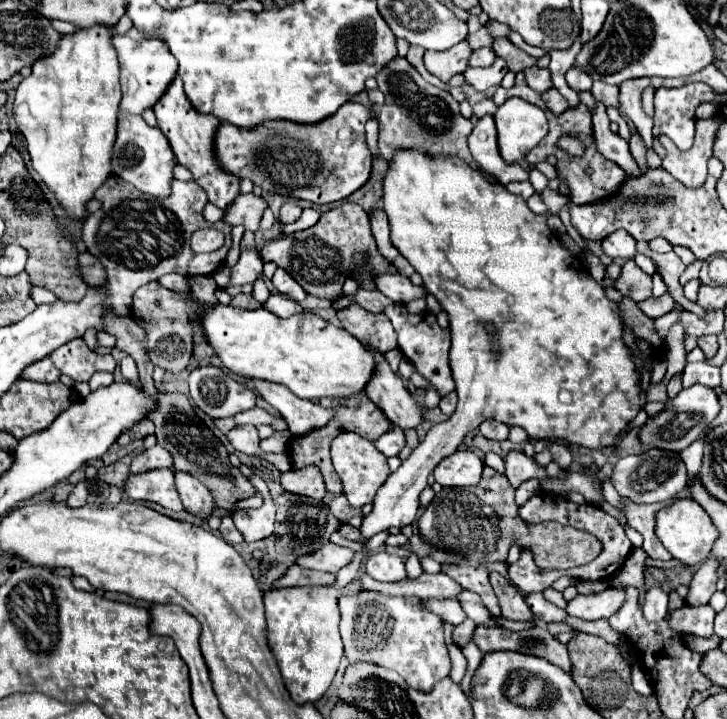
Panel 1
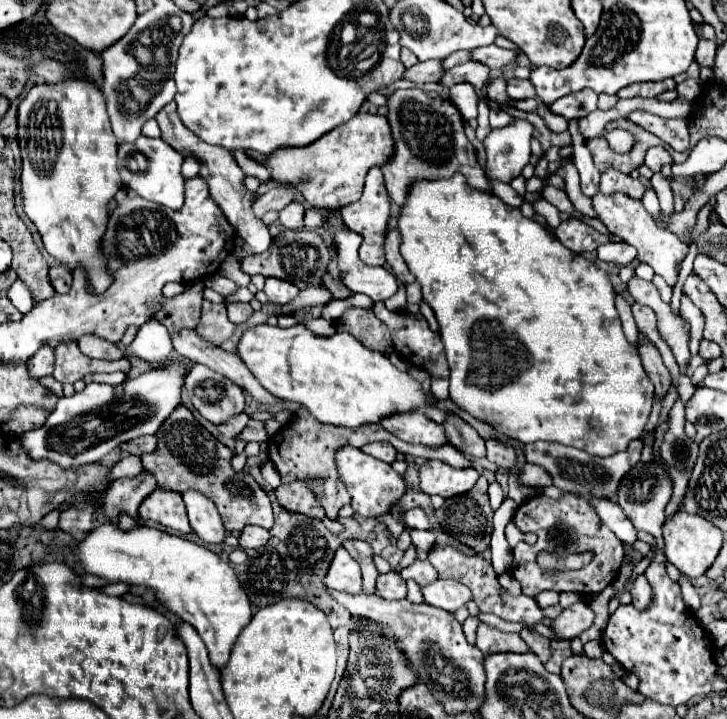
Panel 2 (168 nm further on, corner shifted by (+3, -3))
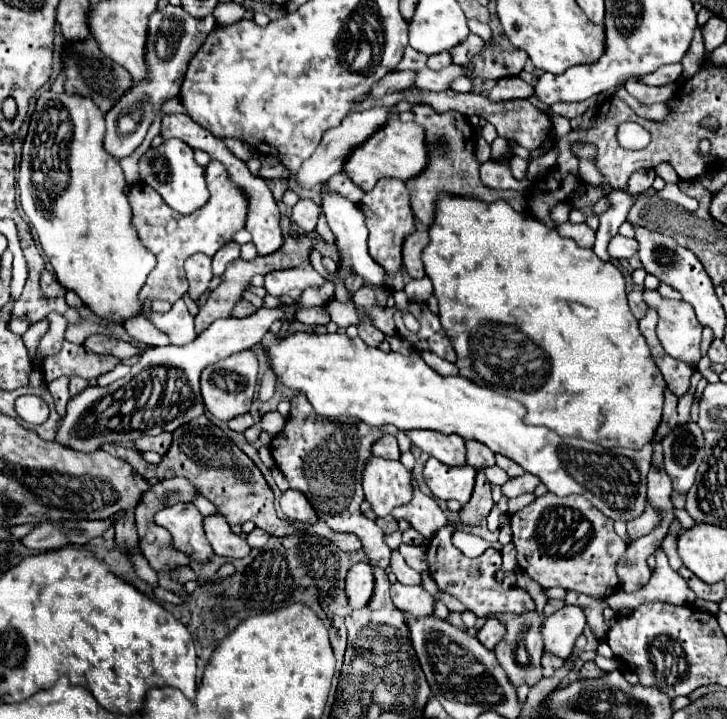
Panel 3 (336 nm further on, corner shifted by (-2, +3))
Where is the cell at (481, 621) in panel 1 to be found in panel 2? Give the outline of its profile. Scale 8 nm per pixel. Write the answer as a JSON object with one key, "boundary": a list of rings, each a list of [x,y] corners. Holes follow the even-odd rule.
{"boundary":[[[438,579],[424,585],[420,591],[428,605],[440,607],[444,611],[456,611],[470,601],[470,589],[466,585],[460,585],[458,581]]]}

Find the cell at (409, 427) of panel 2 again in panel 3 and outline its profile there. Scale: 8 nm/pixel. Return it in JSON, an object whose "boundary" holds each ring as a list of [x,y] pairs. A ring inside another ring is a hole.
{"boundary":[[[413,429],[405,431],[405,435],[429,453],[431,457],[437,457],[445,465],[465,465],[465,443],[459,435],[445,435],[439,431],[429,431],[429,429]]]}

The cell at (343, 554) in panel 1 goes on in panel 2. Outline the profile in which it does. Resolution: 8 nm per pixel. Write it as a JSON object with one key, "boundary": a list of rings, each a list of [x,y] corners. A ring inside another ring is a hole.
{"boundary":[[[346,549],[336,551],[330,571],[328,571],[328,577],[324,579],[324,585],[328,589],[348,593],[348,595],[356,595],[362,591],[360,565],[348,555]]]}

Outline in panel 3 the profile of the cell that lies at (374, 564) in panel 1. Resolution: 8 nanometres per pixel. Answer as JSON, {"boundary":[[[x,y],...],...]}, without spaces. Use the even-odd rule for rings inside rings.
{"boundary":[[[399,581],[391,583],[391,599],[393,599],[397,609],[409,611],[409,613],[413,613],[417,617],[431,615],[433,605],[435,605],[435,599],[423,587],[403,585]]]}

